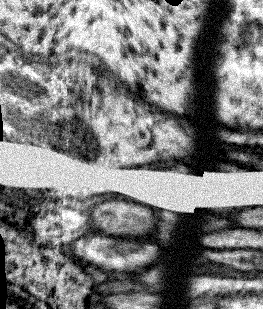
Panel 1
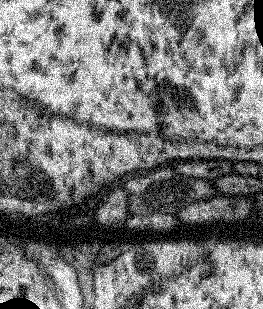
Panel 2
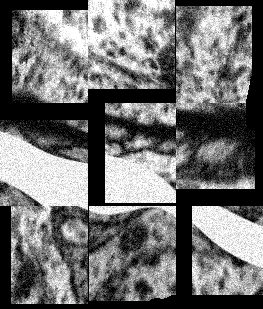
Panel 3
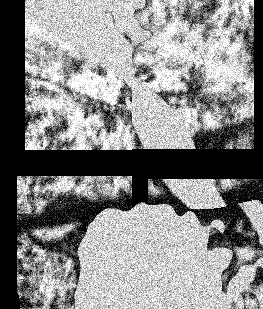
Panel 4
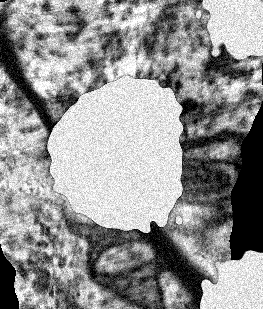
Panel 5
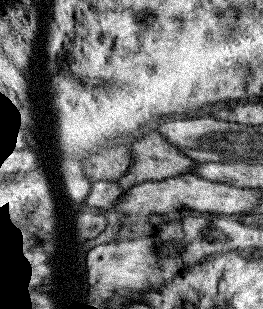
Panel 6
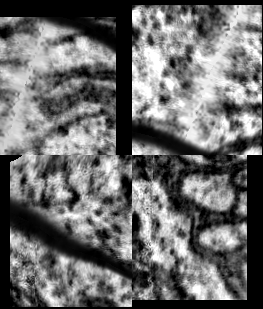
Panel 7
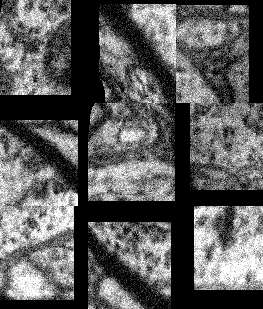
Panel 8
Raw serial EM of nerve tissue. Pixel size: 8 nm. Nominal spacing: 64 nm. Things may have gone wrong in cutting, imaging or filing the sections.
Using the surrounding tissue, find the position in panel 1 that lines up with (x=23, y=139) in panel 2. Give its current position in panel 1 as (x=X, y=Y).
(x=89, y=104)

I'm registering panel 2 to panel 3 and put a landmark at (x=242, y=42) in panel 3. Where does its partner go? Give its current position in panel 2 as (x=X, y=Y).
(x=244, y=39)

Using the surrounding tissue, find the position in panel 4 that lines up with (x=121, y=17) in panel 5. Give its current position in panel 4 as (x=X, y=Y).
(x=151, y=10)

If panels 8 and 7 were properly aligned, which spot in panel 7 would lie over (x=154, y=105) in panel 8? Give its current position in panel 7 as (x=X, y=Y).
(x=40, y=288)

